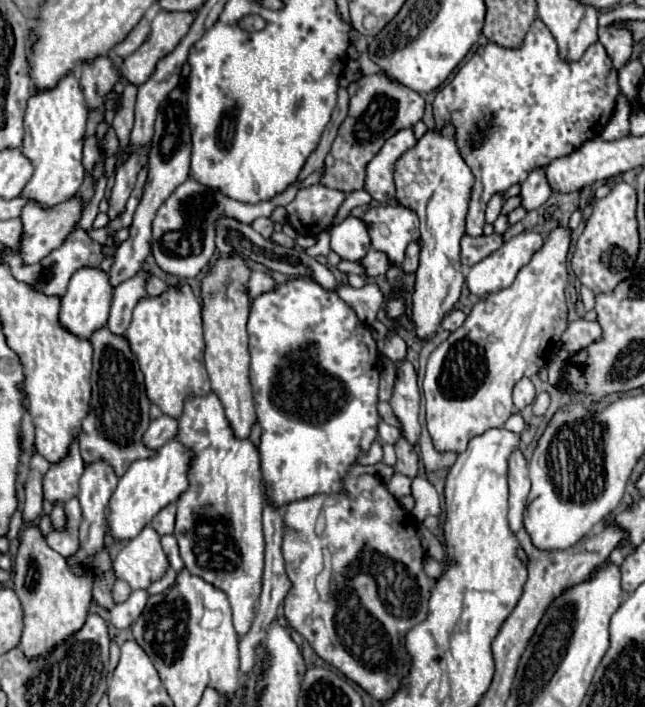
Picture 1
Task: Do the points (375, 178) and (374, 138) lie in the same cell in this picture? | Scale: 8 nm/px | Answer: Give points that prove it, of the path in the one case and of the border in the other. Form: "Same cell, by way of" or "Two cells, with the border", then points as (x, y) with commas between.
Two cells, with the border (363, 189), (365, 170), (372, 157), (380, 151), (389, 138), (392, 138), (392, 135), (408, 127), (414, 128)

